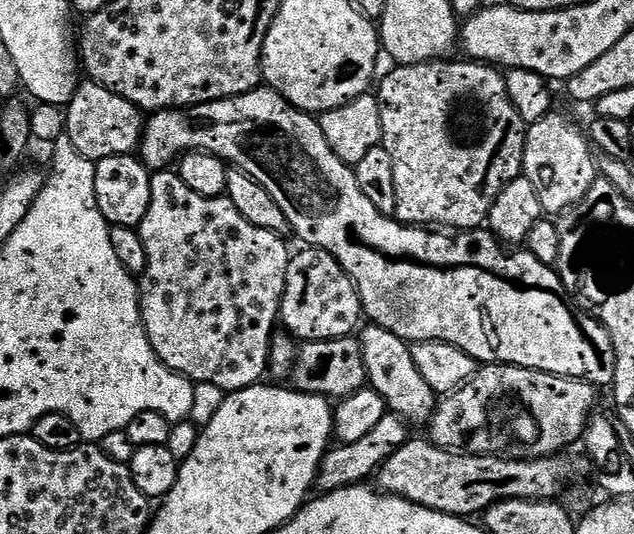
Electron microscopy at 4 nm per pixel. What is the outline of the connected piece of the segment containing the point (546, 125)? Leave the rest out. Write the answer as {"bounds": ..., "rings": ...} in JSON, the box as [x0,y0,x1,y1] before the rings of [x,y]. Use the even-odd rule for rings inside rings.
{"bounds":[522,111,597,215],"rings":[[[553,111],[545,115],[545,119],[530,125],[523,152],[522,176],[533,183],[537,199],[541,199],[541,207],[547,215],[558,215],[581,203],[597,179],[597,157],[590,140],[584,130],[582,133],[565,114],[559,112]]]}

